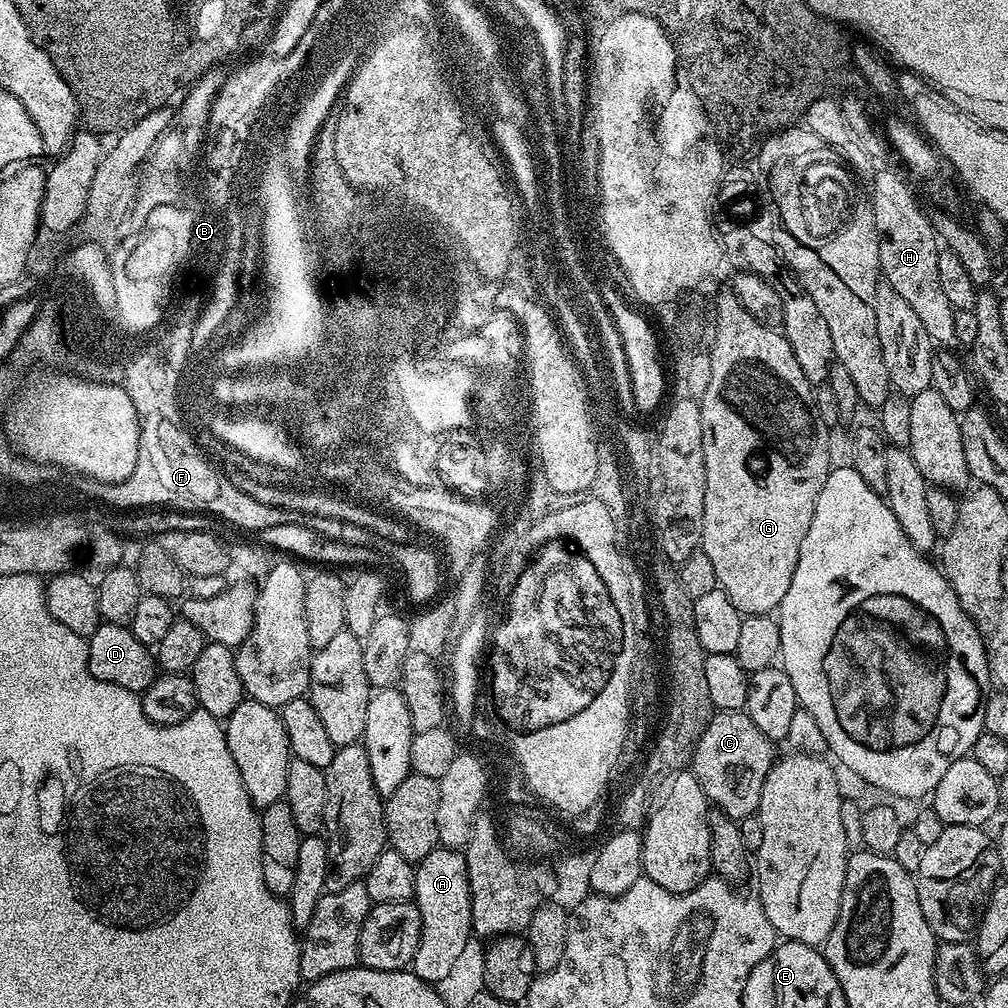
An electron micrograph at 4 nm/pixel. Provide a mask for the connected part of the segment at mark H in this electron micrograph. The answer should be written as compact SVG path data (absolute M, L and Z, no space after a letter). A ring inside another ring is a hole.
M890 170L880 172L874 178L872 212L875 215L873 227L880 232L879 262L883 281L913 307L935 345L953 347L956 344L956 310L943 293L938 278L940 240L931 217L924 214L907 184Z

